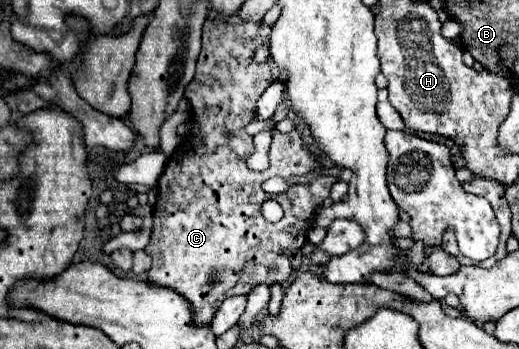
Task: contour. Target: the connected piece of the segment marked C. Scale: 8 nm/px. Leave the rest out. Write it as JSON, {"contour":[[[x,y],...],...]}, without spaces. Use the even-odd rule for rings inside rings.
{"contour":[[[208,19],[204,23],[202,51],[198,57],[196,75],[184,93],[184,97],[192,105],[190,119],[194,121],[196,131],[184,137],[184,141],[174,151],[176,155],[168,157],[166,169],[158,179],[158,201],[154,205],[152,241],[146,247],[146,253],[154,261],[152,269],[148,271],[148,281],[172,287],[180,295],[184,295],[194,307],[198,325],[210,323],[224,299],[232,295],[248,295],[250,289],[256,287],[258,283],[274,285],[290,277],[292,273],[290,259],[282,251],[302,249],[302,245],[306,243],[306,235],[314,225],[316,209],[324,203],[324,199],[330,195],[330,187],[338,181],[330,175],[320,175],[306,185],[292,185],[290,191],[276,197],[266,195],[260,189],[260,185],[274,175],[292,177],[292,175],[304,175],[322,169],[316,163],[316,157],[304,145],[302,133],[298,131],[280,133],[274,129],[272,145],[270,145],[270,167],[262,173],[250,171],[246,167],[246,157],[254,151],[254,143],[252,137],[246,133],[246,125],[256,117],[256,101],[266,91],[266,87],[274,81],[270,65],[256,63],[252,55],[256,53],[258,47],[270,45],[270,31],[272,25],[266,25],[264,21],[246,23],[246,21],[230,21],[230,19]],[[266,199],[274,199],[282,205],[284,217],[278,223],[268,223],[262,217],[262,203]]]}

